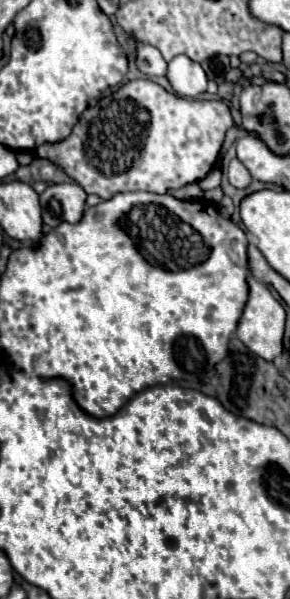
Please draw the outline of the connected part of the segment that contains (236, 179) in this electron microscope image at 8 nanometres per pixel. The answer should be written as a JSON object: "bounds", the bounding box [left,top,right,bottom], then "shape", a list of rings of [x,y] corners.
{"bounds":[227,159,251,189],"shape":[[[233,159],[229,163],[229,169],[227,169],[227,177],[229,177],[229,183],[237,189],[245,189],[249,183],[251,183],[251,175],[249,171],[245,169],[245,165],[237,159]]]}

